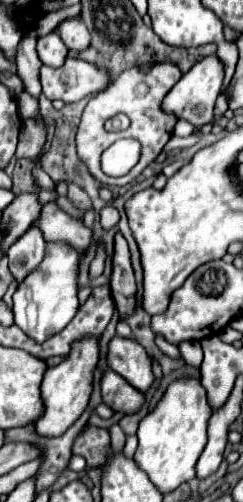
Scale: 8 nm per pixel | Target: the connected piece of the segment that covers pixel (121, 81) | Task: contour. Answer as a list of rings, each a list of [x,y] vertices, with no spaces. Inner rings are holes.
[[[144,64],[140,68],[130,68],[128,72],[122,72],[104,92],[96,94],[88,106],[84,108],[84,114],[82,114],[82,122],[80,122],[80,128],[78,128],[78,136],[76,136],[76,146],[78,146],[78,156],[80,160],[88,166],[88,170],[92,172],[92,176],[104,184],[104,186],[126,186],[130,184],[150,162],[156,160],[156,156],[162,152],[164,144],[170,140],[172,136],[172,130],[174,130],[174,124],[176,124],[176,118],[174,116],[168,116],[160,110],[160,102],[162,98],[170,92],[170,88],[180,80],[182,72],[174,66],[174,64]],[[118,112],[124,112],[128,114],[130,118],[130,126],[128,130],[124,132],[118,132],[118,134],[110,134],[104,130],[104,122],[108,118],[112,118],[114,114]],[[120,138],[134,138],[142,144],[142,156],[138,160],[138,164],[126,174],[126,176],[120,176],[120,178],[112,178],[112,176],[106,176],[100,168],[100,156],[102,152],[112,146],[116,140]]]

